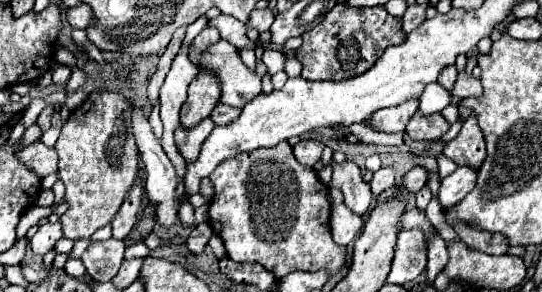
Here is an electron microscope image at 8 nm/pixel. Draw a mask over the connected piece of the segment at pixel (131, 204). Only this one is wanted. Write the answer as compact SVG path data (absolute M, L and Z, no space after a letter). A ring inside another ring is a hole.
M140 171L134 187L130 189L128 197L124 199L120 211L116 213L114 221L112 221L112 229L114 229L114 239L126 239L130 229L134 227L134 221L136 221L136 213L142 205L142 185L144 185L144 177L146 173Z

